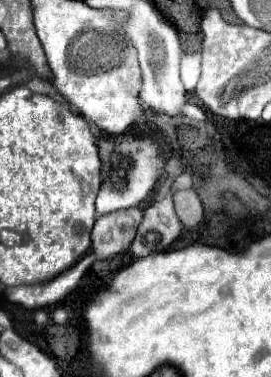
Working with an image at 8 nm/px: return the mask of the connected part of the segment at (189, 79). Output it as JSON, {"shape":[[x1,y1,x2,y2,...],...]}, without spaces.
{"shape":[[199,53,185,55,183,61,181,61,181,81,183,81,187,91,193,91,197,87,199,75,201,75,201,57,199,57]]}

